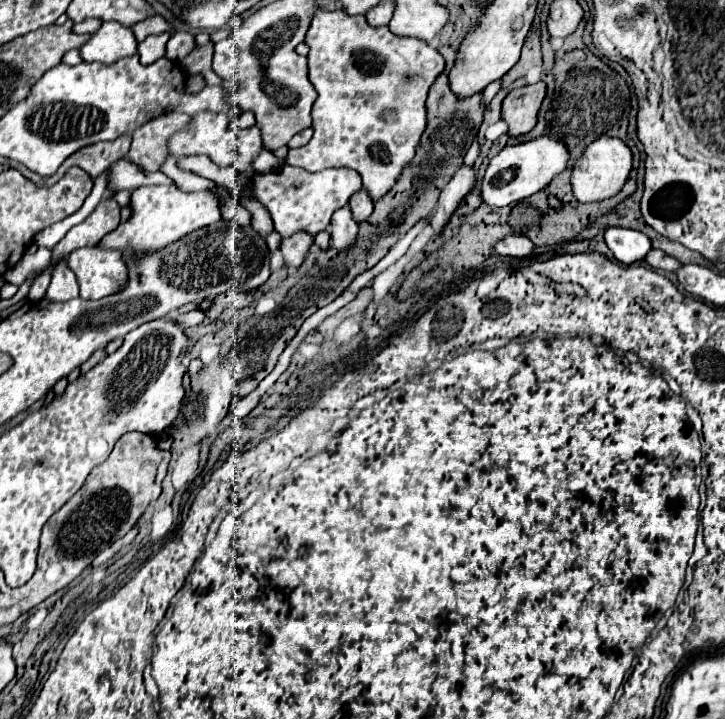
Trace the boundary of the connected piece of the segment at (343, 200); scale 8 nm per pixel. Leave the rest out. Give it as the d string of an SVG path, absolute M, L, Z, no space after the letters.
M284 166L270 174L256 174L250 178L250 198L256 198L272 216L274 228L282 238L290 238L296 232L308 232L310 236L316 236L320 230L326 230L330 224L332 214L346 206L350 196L360 190L360 174L352 168L328 168L320 172L308 172L298 166Z

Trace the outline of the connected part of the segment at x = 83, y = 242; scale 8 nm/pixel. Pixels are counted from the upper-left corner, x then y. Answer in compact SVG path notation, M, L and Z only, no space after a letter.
M104 198L82 224L76 224L74 228L68 230L60 246L54 248L52 262L56 262L62 254L70 254L76 248L96 246L104 234L112 232L118 226L118 222L120 222L120 206L116 204L116 200L108 202Z

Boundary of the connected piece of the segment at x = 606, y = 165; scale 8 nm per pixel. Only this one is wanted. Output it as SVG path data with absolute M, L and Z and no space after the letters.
M602 136L596 142L592 142L592 146L584 150L584 156L574 164L572 172L574 196L578 198L578 202L602 202L606 198L612 198L624 188L630 172L632 172L632 150L628 148L628 144L624 144L620 138Z

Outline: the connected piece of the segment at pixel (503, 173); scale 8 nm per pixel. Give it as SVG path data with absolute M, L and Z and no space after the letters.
M538 136L528 142L520 142L516 146L506 146L498 156L494 156L486 168L482 198L494 206L508 206L512 202L522 202L524 198L544 190L554 176L564 172L570 162L570 150L562 140L554 140L550 136Z

